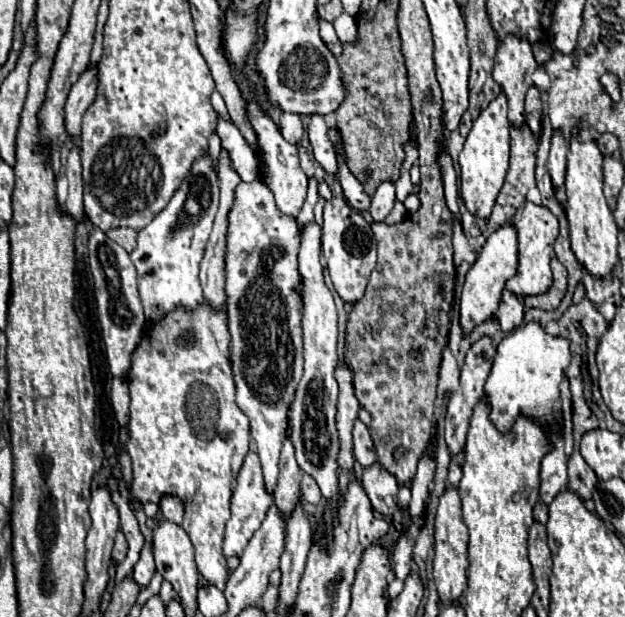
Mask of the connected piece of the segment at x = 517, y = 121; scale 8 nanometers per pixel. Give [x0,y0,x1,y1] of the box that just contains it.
[493,34,539,126]

